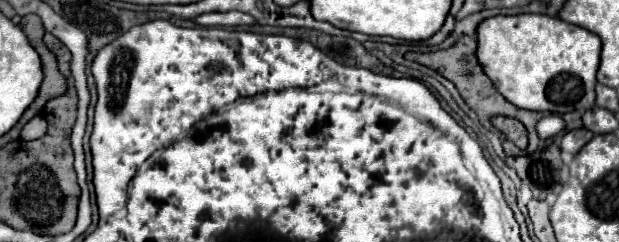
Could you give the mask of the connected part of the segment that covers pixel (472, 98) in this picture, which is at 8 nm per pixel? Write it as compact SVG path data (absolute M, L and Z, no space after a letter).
M460 36L456 40L454 46L450 46L448 50L436 50L436 52L408 52L406 54L408 60L414 60L414 62L420 62L432 70L438 70L442 76L446 76L460 92L460 96L464 98L464 102L478 114L480 118L480 124L490 128L490 118L494 114L502 114L502 116L512 116L516 120L520 120L526 130L528 130L528 148L526 150L520 150L520 154L532 154L540 148L544 148L544 142L538 138L536 134L536 122L542 118L542 112L530 112L530 110L522 110L522 108L516 108L514 104L510 104L504 96L500 96L500 92L492 86L492 82L488 80L488 76L482 72L478 60L476 60L476 40L472 36Z

